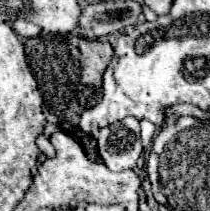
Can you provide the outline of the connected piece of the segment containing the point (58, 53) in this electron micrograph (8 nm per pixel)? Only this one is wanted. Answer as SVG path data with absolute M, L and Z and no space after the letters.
M40 35L24 43L28 65L34 71L44 103L64 121L74 121L82 111L94 107L102 97L102 73L114 57L108 41L88 41L74 35Z

